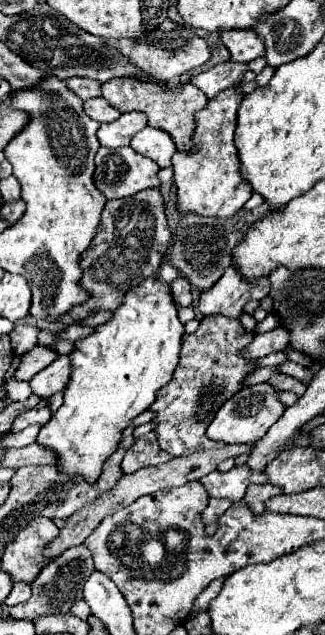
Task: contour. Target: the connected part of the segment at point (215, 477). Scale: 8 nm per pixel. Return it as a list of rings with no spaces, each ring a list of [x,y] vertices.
[[[235,465],[227,473],[213,471],[201,479],[205,485],[209,497],[219,497],[219,499],[231,499],[231,501],[241,501],[247,487],[251,483],[267,483],[265,471],[255,473],[247,465]]]

